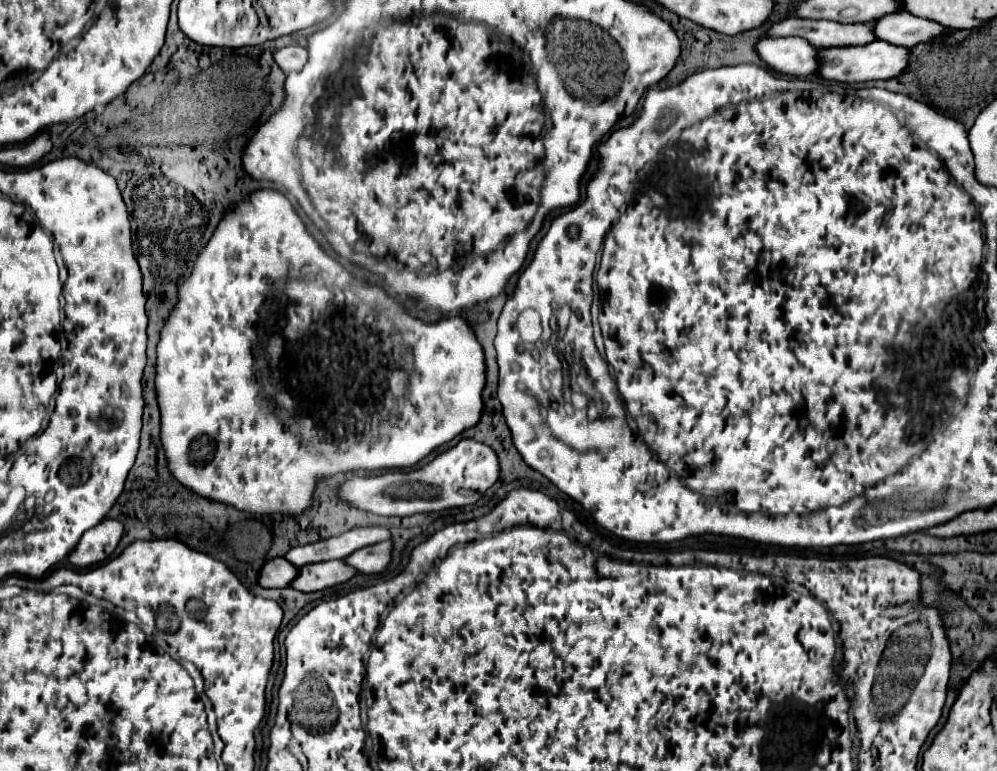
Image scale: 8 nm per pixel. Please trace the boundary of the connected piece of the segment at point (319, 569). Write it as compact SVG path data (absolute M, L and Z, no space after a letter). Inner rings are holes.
M324 561L324 563L310 563L298 569L296 579L290 583L296 591L320 591L326 587L334 587L352 579L356 571L348 567L344 561Z

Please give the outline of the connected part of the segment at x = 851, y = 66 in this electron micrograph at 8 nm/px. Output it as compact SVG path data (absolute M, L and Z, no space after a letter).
M874 41L858 47L840 47L840 49L822 49L820 51L820 75L824 79L840 83L866 83L866 81L886 81L898 77L906 71L910 63L910 51L886 41Z

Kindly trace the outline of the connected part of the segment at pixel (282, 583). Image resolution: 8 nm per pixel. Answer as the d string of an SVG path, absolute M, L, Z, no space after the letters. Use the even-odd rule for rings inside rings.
M274 557L264 561L256 581L260 587L288 587L294 575L296 575L296 567L292 563L288 563L284 557Z

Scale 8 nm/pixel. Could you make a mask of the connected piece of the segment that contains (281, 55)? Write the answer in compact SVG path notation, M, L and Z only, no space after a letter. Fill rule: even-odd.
M290 45L290 47L284 47L280 51L274 53L274 61L278 63L278 67L284 71L284 73L290 73L290 71L300 71L300 67L304 67L304 63L308 61L308 51L304 47L298 47L298 45Z

